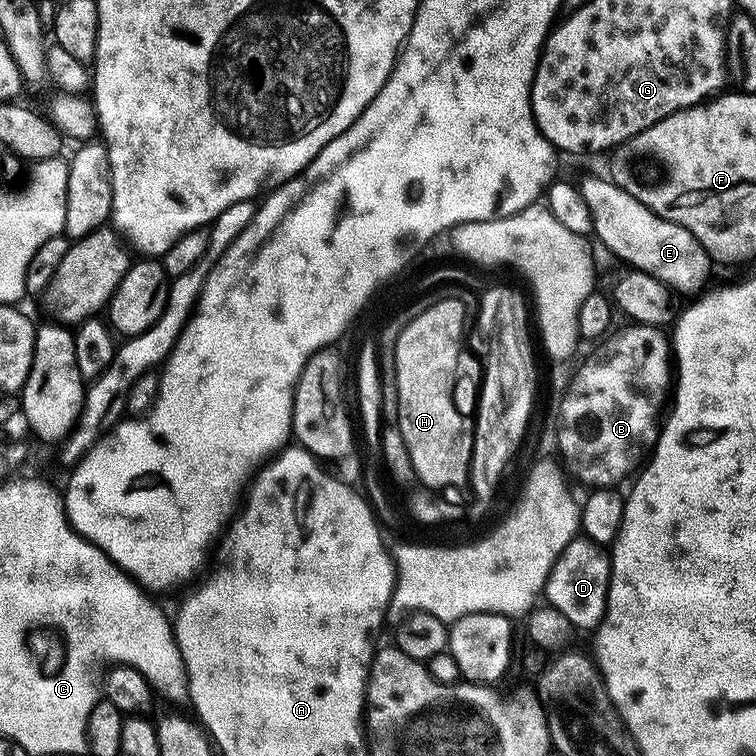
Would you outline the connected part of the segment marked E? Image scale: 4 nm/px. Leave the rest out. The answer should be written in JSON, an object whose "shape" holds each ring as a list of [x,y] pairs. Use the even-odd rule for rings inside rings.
{"shape":[[[588,176],[578,184],[581,198],[585,200],[592,219],[592,232],[629,269],[645,272],[658,278],[669,289],[697,293],[700,289],[700,275],[709,253],[696,241],[694,234],[642,206],[638,198],[626,194],[611,180],[600,176]]]}

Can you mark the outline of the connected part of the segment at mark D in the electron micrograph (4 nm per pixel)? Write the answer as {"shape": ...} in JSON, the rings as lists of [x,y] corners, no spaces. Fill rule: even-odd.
{"shape":[[[586,538],[571,540],[556,559],[556,565],[544,584],[543,595],[546,600],[548,596],[547,603],[576,628],[599,628],[604,611],[608,608],[608,582],[612,579],[612,565],[609,557],[600,552],[603,551]]]}

